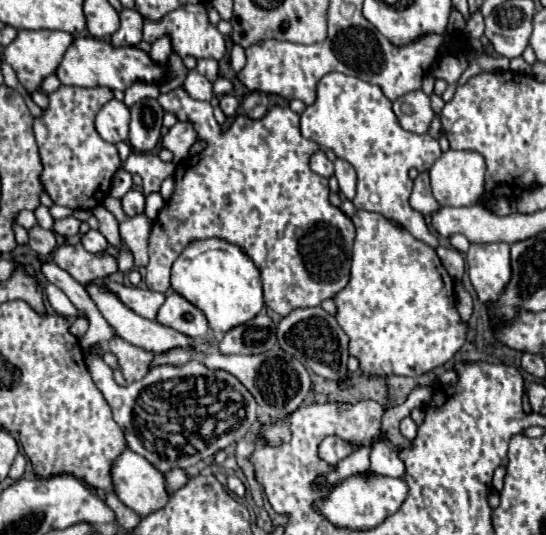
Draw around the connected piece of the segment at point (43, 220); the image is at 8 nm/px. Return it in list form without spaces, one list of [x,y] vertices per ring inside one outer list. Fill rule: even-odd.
[[[38,206],[38,208],[34,210],[34,214],[36,214],[36,222],[38,222],[38,226],[42,226],[44,230],[50,230],[50,228],[52,228],[54,218],[50,216],[50,212],[48,212],[46,206]]]

